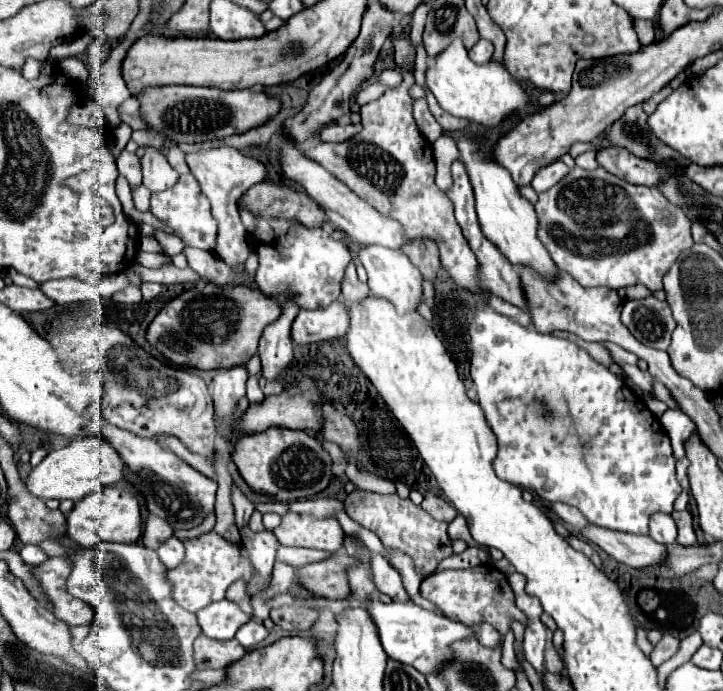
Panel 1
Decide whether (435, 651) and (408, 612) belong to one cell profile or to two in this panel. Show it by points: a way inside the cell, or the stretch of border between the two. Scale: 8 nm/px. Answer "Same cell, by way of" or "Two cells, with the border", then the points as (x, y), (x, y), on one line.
Same cell, by way of (428, 628)

